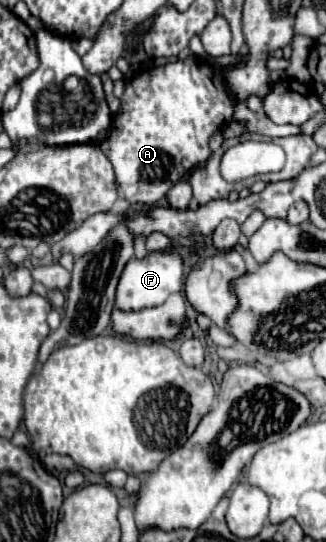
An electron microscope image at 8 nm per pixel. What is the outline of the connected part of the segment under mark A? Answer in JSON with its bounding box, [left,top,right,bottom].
[101,56,235,206]

